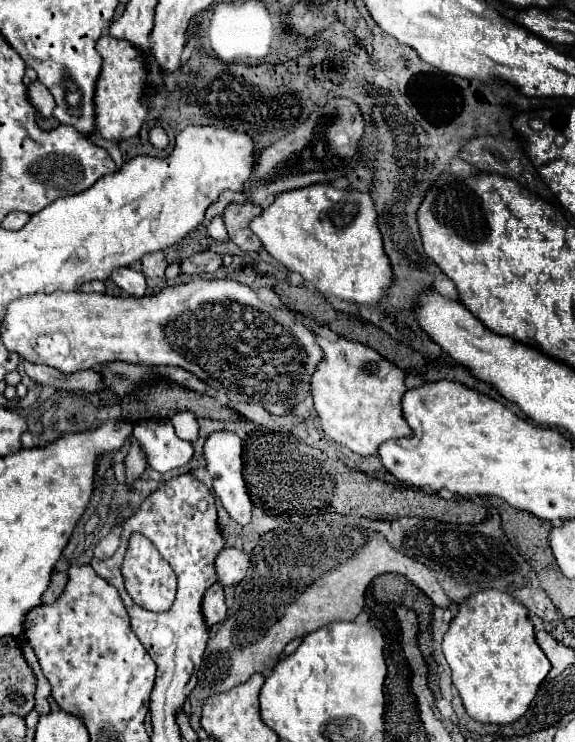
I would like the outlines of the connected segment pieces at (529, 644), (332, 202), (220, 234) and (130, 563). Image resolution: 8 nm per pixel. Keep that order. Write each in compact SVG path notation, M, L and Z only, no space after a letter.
M492 589L458 605L458 615L444 635L442 651L466 713L480 723L508 725L520 719L550 671L550 663L536 643L528 611L510 595Z
M318 183L294 191L284 191L276 201L250 223L250 229L260 237L266 251L286 269L300 273L322 295L334 295L340 301L358 305L378 305L394 285L394 271L384 251L384 241L378 229L378 211L372 197L364 191L336 189L330 183Z
M214 217L208 225L208 235L214 239L214 241L220 241L220 243L226 243L228 241L228 231L224 227L224 219L222 217Z
M136 533L136 535L132 535L132 539L128 539L128 551L126 551L124 563L122 563L122 577L124 577L128 595L132 599L136 599L136 603L140 607L146 607L150 611L166 611L174 603L176 575L174 575L172 567L164 561L164 557L156 551L152 541L146 539L144 535Z

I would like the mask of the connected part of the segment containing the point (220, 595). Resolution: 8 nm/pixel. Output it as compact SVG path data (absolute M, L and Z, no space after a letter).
M214 583L202 601L202 611L206 615L208 625L214 625L226 617L226 603L224 603L224 587L222 583Z

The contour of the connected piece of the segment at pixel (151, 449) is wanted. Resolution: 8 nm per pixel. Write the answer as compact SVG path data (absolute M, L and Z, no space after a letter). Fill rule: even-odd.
M148 419L134 425L134 437L146 451L148 463L154 471L166 473L190 461L192 443L182 441L168 419Z

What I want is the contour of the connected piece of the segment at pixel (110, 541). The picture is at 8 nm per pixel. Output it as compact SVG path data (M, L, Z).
M116 525L112 529L112 533L98 543L98 547L94 551L94 557L96 559L108 559L118 549L118 543L120 543L120 525Z

